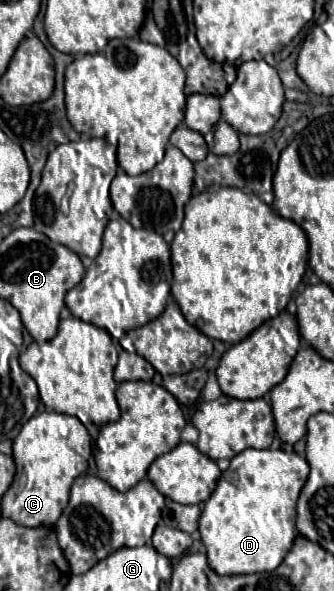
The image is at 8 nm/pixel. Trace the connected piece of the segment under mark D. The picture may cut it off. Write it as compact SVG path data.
M244 449L242 453L238 453L232 461L230 461L230 467L222 473L220 481L218 481L218 487L216 491L212 493L212 497L206 501L204 509L202 509L202 517L200 517L200 537L202 537L202 543L206 545L206 555L208 555L208 565L220 573L220 575L240 575L240 573L262 573L262 571L274 571L280 561L286 557L288 549L292 547L296 535L298 535L298 529L296 529L296 501L298 501L298 495L300 495L300 489L304 487L306 479L308 479L308 473L310 473L310 465L304 457L296 455L294 451L288 453L288 451L282 451L282 449Z

